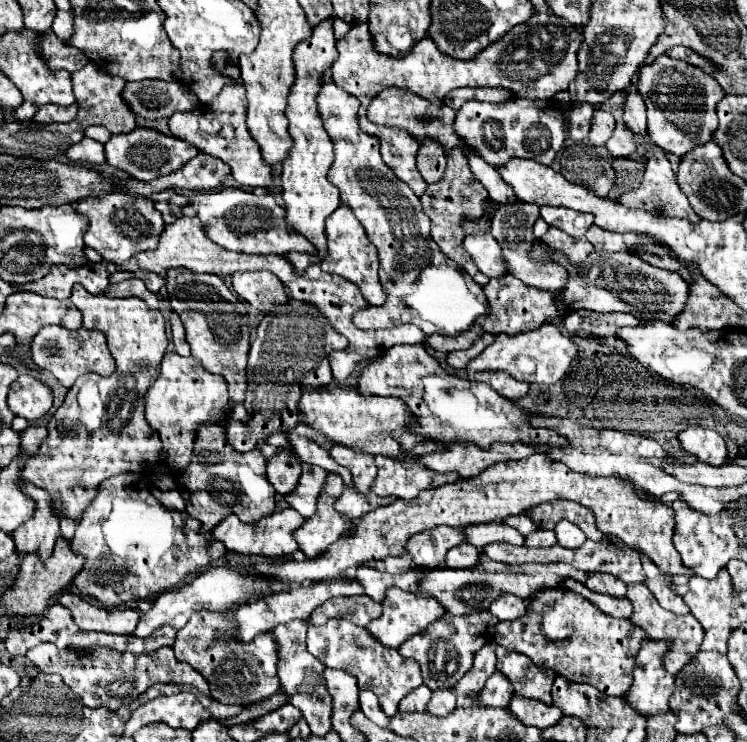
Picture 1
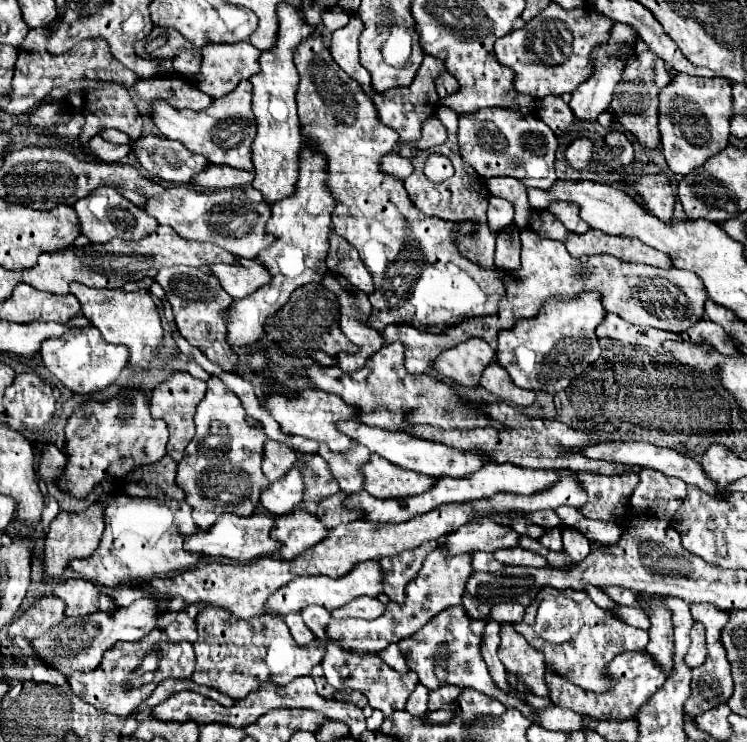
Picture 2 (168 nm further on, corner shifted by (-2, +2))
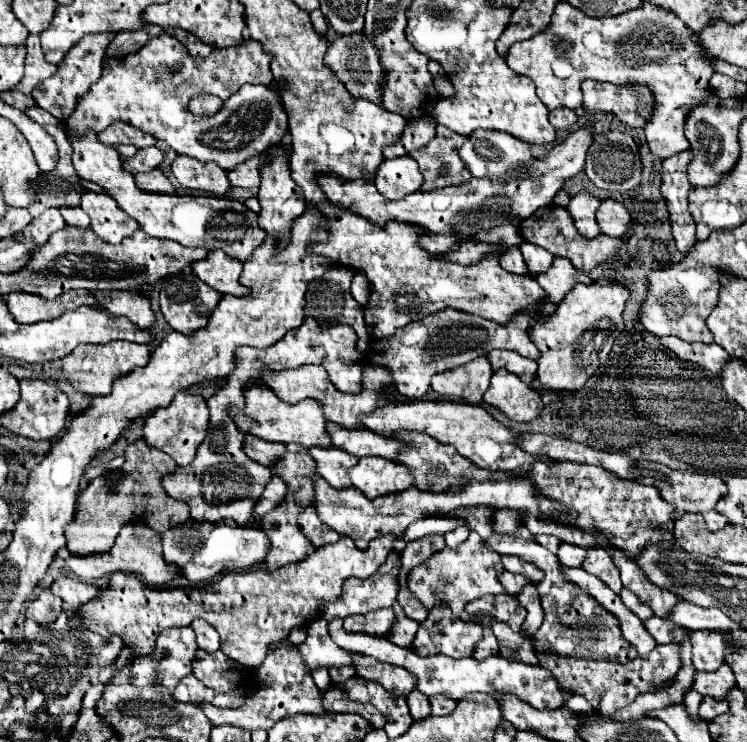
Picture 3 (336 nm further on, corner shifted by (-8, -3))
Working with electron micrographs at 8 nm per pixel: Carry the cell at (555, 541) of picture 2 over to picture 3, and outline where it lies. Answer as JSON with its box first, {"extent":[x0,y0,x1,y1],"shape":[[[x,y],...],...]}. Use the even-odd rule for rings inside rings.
{"extent":[557,542,585,568],"shape":[[[561,542],[559,544],[559,550],[557,550],[557,558],[565,566],[577,566],[579,568],[581,562],[583,562],[583,558],[585,558],[585,548],[575,546],[575,544]]]}

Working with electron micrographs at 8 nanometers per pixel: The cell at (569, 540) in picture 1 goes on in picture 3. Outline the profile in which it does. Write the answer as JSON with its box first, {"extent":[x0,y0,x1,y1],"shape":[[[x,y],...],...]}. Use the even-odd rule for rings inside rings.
{"extent":[581,548,623,594],"shape":[[[587,548],[587,558],[583,560],[581,568],[605,582],[615,594],[619,594],[619,590],[623,588],[619,580],[619,570],[615,568],[611,556],[603,548]]]}

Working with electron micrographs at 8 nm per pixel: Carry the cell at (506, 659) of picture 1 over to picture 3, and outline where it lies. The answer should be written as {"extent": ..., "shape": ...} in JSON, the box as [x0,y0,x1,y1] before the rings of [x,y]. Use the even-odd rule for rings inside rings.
{"extent":[485,620,539,666],"shape":[[[485,620],[491,628],[495,638],[499,640],[499,654],[507,660],[517,660],[523,664],[531,664],[531,666],[539,666],[537,654],[531,646],[529,636],[521,634],[521,632],[513,632],[507,624],[499,622],[499,620]]]}

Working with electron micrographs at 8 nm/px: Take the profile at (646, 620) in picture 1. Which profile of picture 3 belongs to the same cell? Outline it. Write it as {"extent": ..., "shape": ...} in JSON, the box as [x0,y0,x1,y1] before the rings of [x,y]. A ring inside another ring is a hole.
{"extent":[691,630,725,670],"shape":[[[699,630],[691,632],[691,644],[693,644],[693,666],[697,670],[717,670],[723,664],[723,648],[725,638],[719,632]]]}

